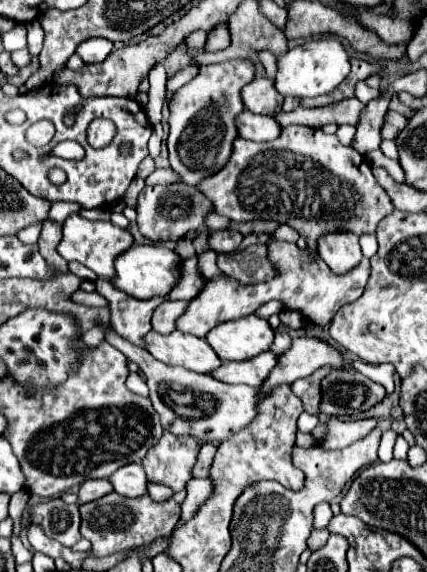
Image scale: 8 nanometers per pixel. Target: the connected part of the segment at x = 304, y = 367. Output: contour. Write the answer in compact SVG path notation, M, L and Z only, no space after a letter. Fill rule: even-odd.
M316 337L294 339L292 347L280 355L280 361L268 375L268 381L260 387L260 399L264 399L276 385L292 385L296 379L312 375L326 363L334 369L342 367L342 357L334 347Z

